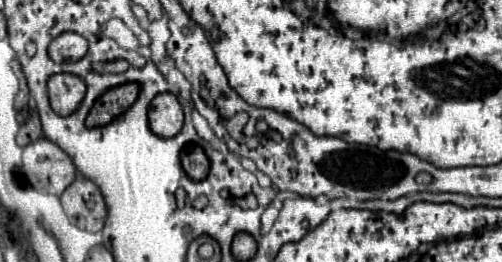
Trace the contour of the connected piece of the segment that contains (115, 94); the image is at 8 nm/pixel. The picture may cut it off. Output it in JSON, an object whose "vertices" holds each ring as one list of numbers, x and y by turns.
{"vertices":[[126,83,114,89,108,89,100,99,96,99,92,111,86,117,88,127,102,127,112,123,118,115,122,115,138,97,138,85]]}

